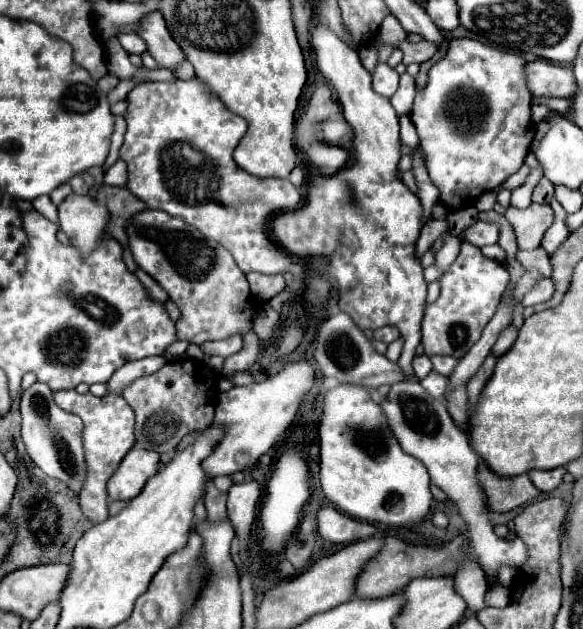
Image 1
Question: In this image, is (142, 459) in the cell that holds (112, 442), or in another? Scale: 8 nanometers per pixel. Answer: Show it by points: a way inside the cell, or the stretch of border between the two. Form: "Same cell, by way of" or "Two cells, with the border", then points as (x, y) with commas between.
Two cells, with the border (109, 501), (106, 488), (107, 481), (113, 476), (113, 473), (115, 473), (121, 461), (127, 456), (127, 453), (136, 446)

